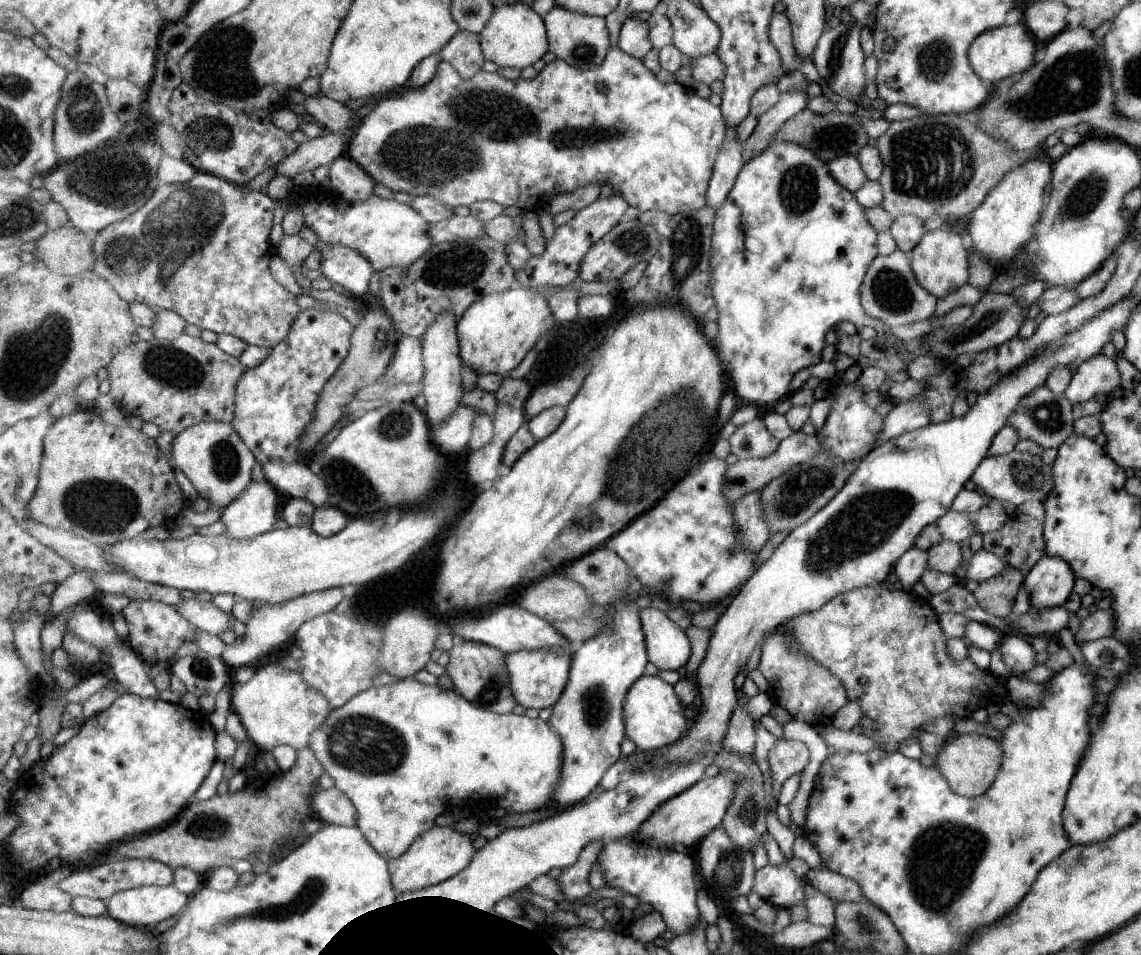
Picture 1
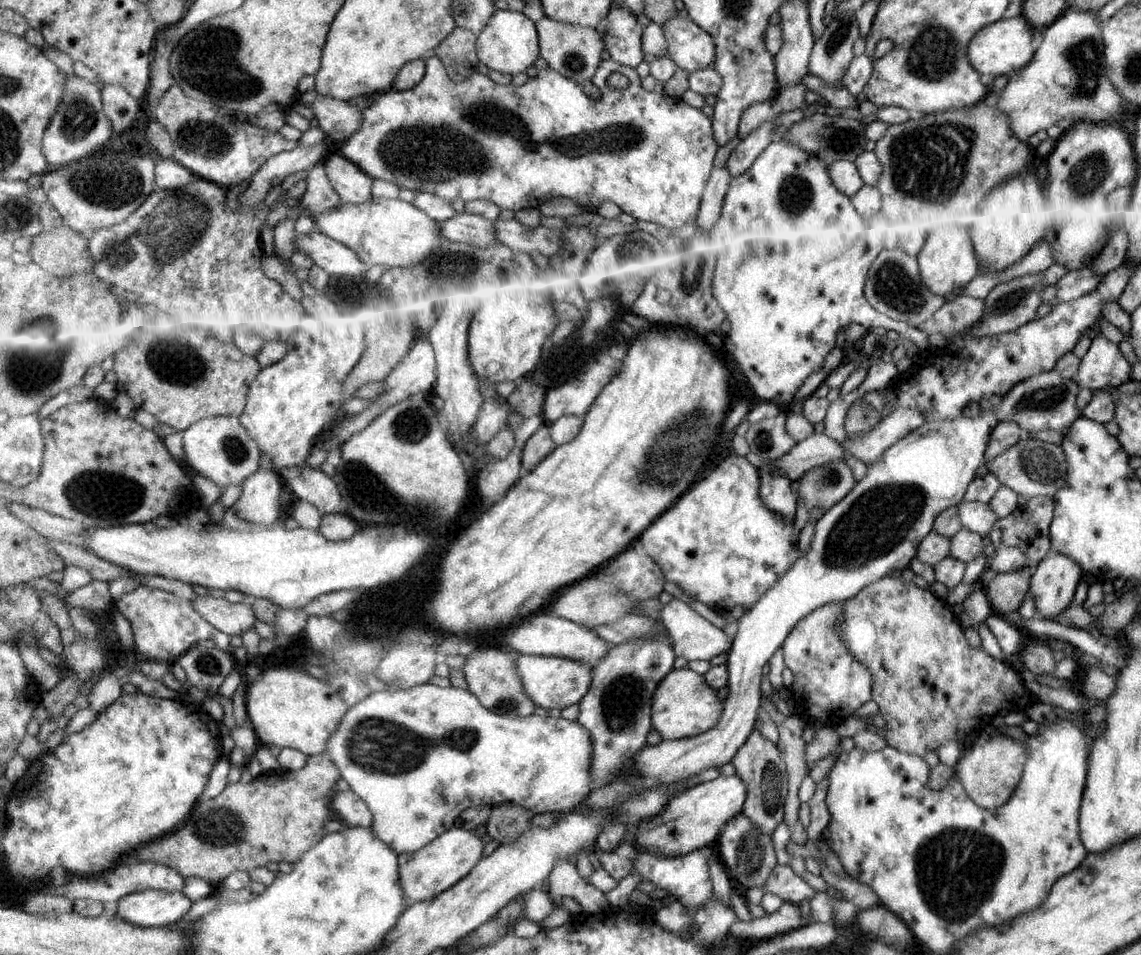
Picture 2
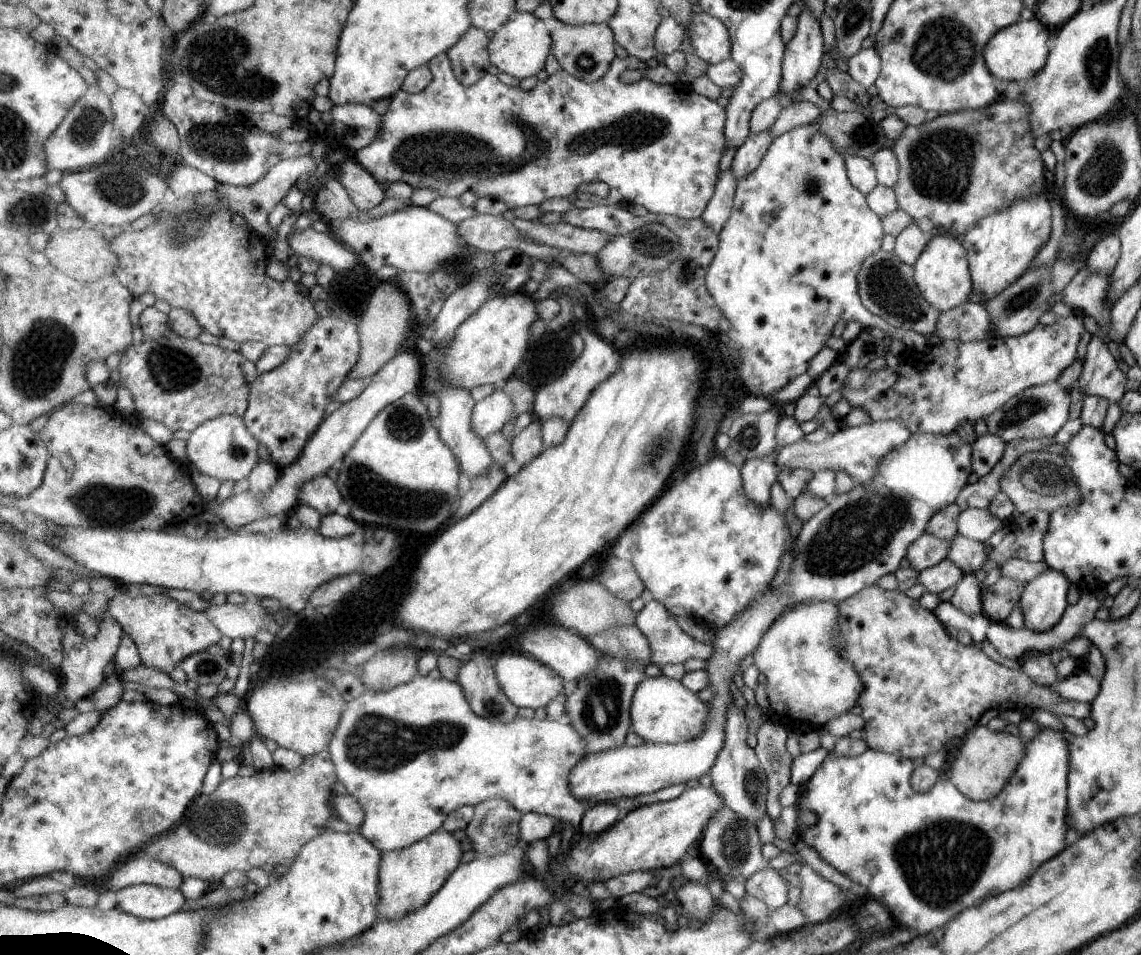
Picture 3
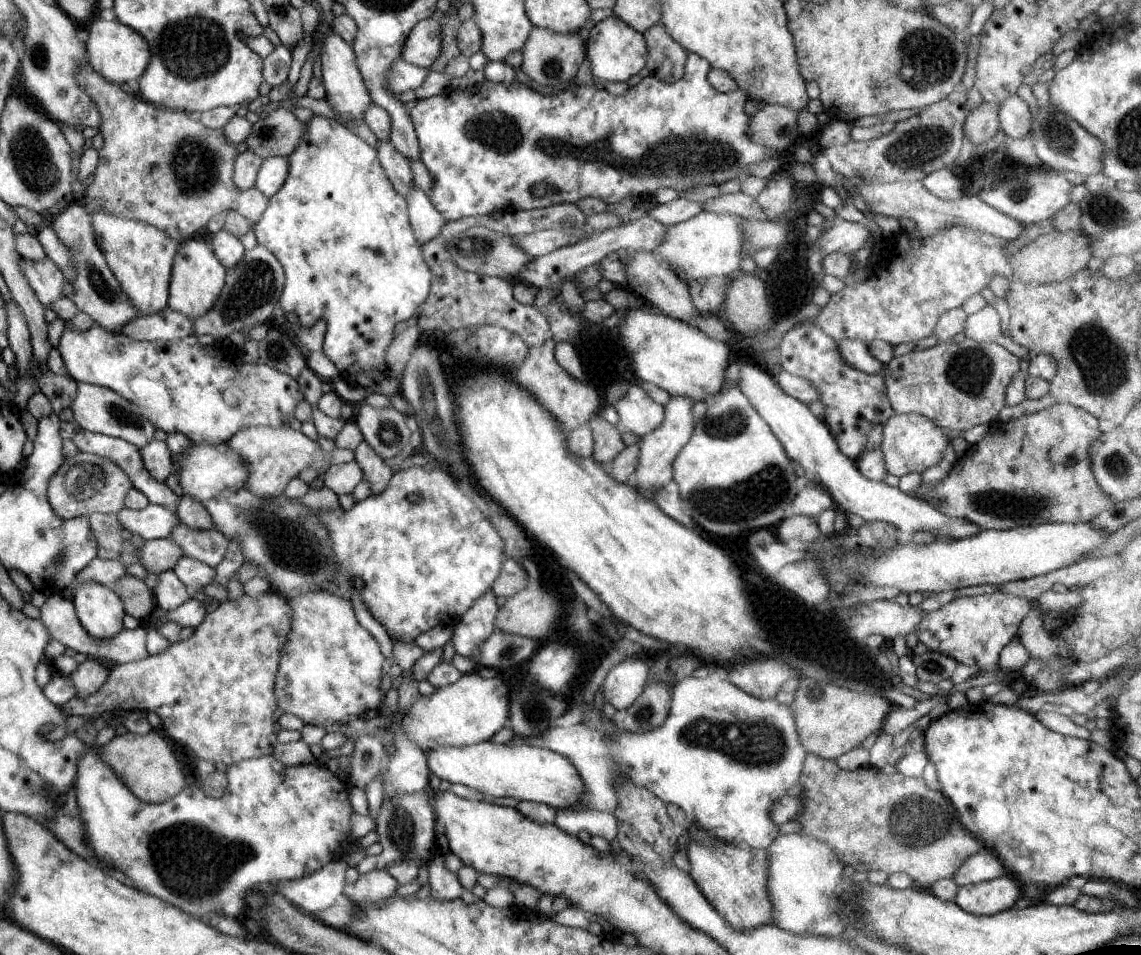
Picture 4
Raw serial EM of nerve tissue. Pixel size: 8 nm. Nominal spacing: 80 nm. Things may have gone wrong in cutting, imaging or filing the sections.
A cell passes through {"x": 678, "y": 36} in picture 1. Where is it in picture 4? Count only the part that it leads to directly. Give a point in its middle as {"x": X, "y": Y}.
{"x": 421, "y": 46}

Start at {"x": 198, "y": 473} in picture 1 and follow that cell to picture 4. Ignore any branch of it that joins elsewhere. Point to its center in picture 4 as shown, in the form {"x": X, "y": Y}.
{"x": 910, "y": 444}

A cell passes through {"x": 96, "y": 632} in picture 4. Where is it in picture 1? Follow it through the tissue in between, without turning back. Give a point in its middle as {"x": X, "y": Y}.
{"x": 1048, "y": 584}

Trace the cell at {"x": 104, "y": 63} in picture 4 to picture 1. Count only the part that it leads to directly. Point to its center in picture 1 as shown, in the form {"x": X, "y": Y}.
{"x": 1006, "y": 51}

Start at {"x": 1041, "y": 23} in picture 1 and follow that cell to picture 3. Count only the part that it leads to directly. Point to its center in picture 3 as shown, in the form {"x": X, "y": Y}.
{"x": 1061, "y": 4}

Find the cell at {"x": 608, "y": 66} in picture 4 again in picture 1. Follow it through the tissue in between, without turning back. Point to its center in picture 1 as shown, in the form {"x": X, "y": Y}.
{"x": 517, "y": 36}

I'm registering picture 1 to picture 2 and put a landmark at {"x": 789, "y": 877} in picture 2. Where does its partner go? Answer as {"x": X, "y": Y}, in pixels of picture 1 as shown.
{"x": 773, "y": 879}

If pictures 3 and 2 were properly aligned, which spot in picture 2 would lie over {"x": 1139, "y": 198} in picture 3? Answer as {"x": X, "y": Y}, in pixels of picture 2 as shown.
{"x": 1132, "y": 193}

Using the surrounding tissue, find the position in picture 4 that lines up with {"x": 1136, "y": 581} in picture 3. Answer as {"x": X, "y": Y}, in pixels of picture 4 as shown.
{"x": 4, "y": 581}

